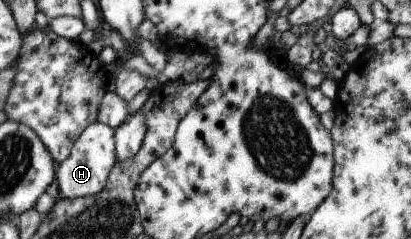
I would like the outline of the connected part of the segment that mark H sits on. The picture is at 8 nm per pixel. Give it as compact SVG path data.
M98 121L88 124L78 135L78 139L73 140L68 157L58 165L58 169L54 173L58 199L88 197L102 191L106 185L108 173L116 162L113 129Z

